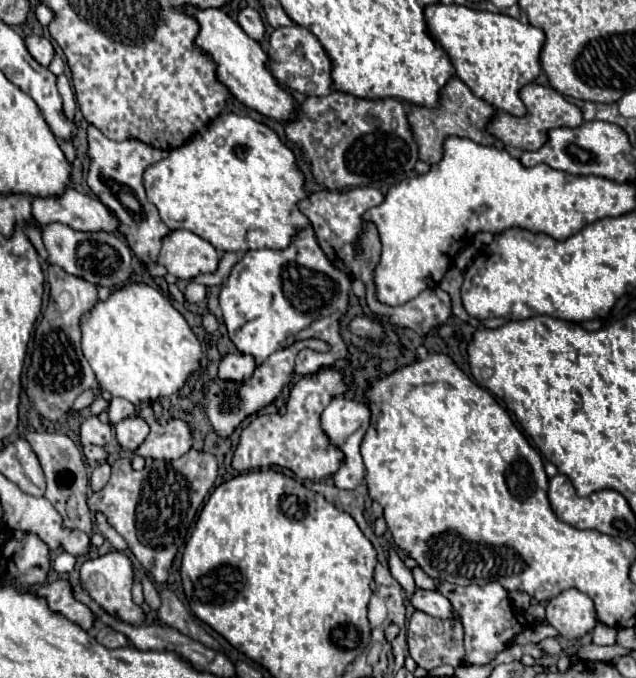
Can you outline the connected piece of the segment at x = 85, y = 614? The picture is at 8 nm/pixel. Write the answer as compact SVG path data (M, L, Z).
M58 579L54 583L34 587L32 593L36 593L42 599L46 599L46 603L50 605L52 613L58 613L58 615L66 617L68 621L76 623L84 631L92 629L92 625L94 625L94 613L84 603L74 599L72 585L68 581Z

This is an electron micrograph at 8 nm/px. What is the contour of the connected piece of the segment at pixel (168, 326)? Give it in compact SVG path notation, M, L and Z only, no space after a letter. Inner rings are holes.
M130 281L112 291L106 301L96 301L80 319L82 353L96 381L114 397L138 405L176 393L190 373L200 369L202 347L186 319L154 287Z

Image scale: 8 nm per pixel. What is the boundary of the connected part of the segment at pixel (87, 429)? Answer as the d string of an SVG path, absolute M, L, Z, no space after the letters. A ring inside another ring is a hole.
M86 417L86 421L80 427L82 445L94 443L94 445L104 447L112 437L114 437L114 433L112 433L110 423L100 423L98 417Z

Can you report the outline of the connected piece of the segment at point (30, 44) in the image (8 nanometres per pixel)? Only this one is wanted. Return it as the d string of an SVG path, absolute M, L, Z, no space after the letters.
M28 35L24 41L26 41L26 47L28 47L30 55L32 55L40 65L48 67L50 61L52 61L52 57L54 57L54 47L52 47L52 43L50 43L48 39L44 39L44 37L38 37L38 35Z

